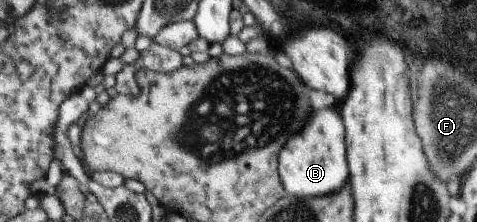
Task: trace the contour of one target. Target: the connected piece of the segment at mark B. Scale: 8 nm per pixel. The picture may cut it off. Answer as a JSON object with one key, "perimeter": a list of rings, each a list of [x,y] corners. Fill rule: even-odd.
{"perimeter":[[[335,107],[321,109],[309,117],[309,125],[289,139],[280,155],[280,177],[288,195],[301,199],[331,195],[339,191],[349,179],[349,161],[347,161],[347,135],[343,117]]]}

